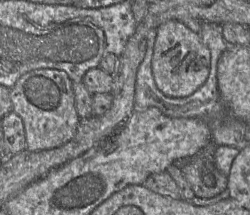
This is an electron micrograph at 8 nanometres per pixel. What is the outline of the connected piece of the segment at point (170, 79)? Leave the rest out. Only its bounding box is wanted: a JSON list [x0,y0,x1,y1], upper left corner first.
[151,20,211,97]

